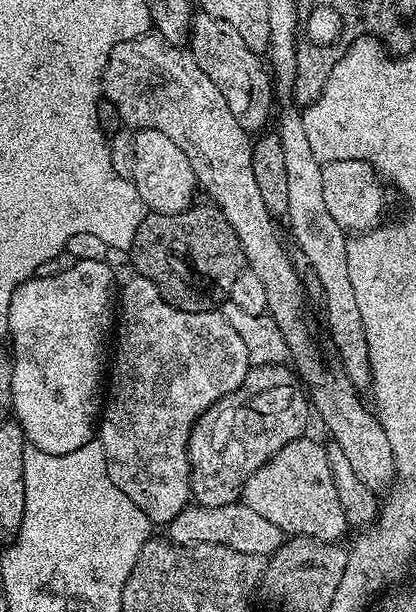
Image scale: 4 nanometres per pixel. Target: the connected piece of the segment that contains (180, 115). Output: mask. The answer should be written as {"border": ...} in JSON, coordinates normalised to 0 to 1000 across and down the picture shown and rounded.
{"border":[[[373,52],[332,56],[313,65],[272,75],[250,113],[248,158],[264,170],[274,170],[274,176],[284,176],[284,190],[300,208],[315,209],[320,214],[377,212],[389,216],[399,222],[409,222],[409,229],[418,229],[418,235],[428,235],[428,242],[438,242],[438,248],[447,248],[447,261],[457,261],[457,275],[466,275],[474,299],[486,306],[486,310],[490,304],[493,314],[510,322],[502,325],[538,348],[543,359],[553,359],[553,369],[563,373],[563,379],[582,399],[594,440],[606,441],[611,451],[620,451],[620,458],[630,458],[630,464],[639,469],[644,513],[661,523],[663,533],[673,539],[673,551],[692,565],[697,585],[712,590],[709,609],[745,645],[745,663],[757,681],[762,676],[779,688],[781,699],[798,708],[796,721],[815,729],[822,739],[832,739],[832,752],[841,752],[851,771],[861,771],[861,781],[870,784],[870,791],[880,791],[880,797],[889,797],[899,804],[916,804],[913,801],[923,799],[930,802],[954,786],[952,753],[947,752],[947,739],[938,732],[938,719],[928,719],[928,706],[918,699],[911,681],[892,668],[880,670],[865,658],[868,645],[827,611],[827,606],[817,601],[779,606],[779,598],[769,593],[769,578],[760,574],[750,539],[740,534],[738,523],[731,521],[736,482],[724,449],[716,441],[712,448],[700,425],[692,423],[690,415],[673,404],[671,392],[663,391],[666,364],[639,340],[639,333],[630,333],[630,319],[625,319],[620,299],[611,294],[608,227],[601,224],[599,214],[584,212],[572,203],[572,196],[563,196],[563,183],[553,183],[553,175],[543,170],[534,150],[524,150],[514,131],[505,131],[505,124],[495,124],[495,118],[486,118],[486,111],[476,111],[459,87],[442,83],[440,88],[433,80],[430,74],[401,69],[387,56]]]}

